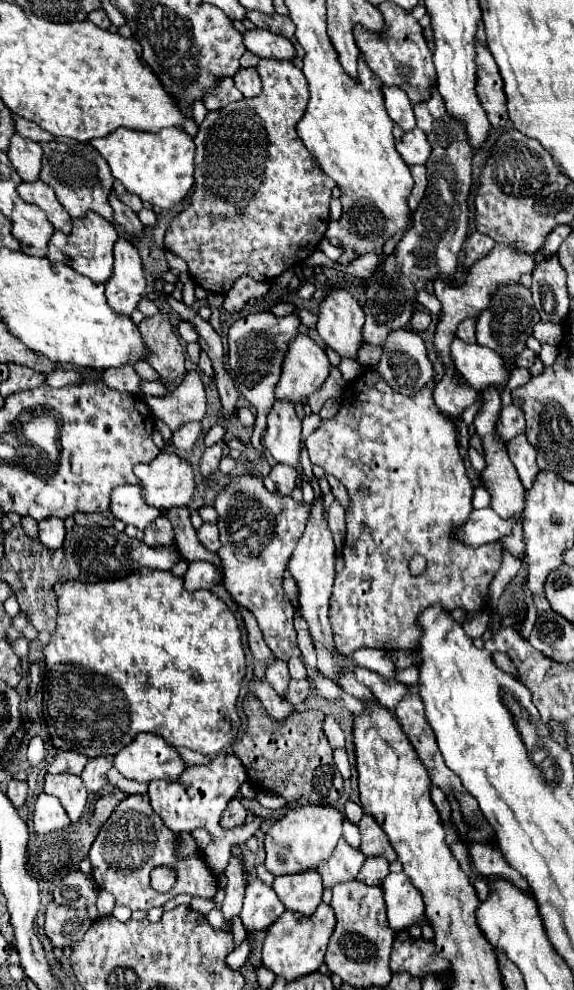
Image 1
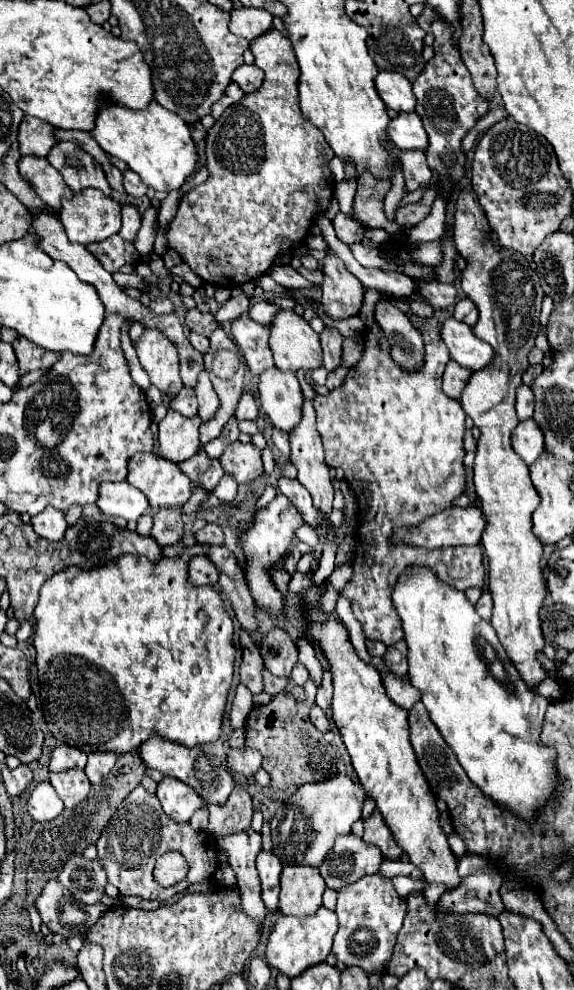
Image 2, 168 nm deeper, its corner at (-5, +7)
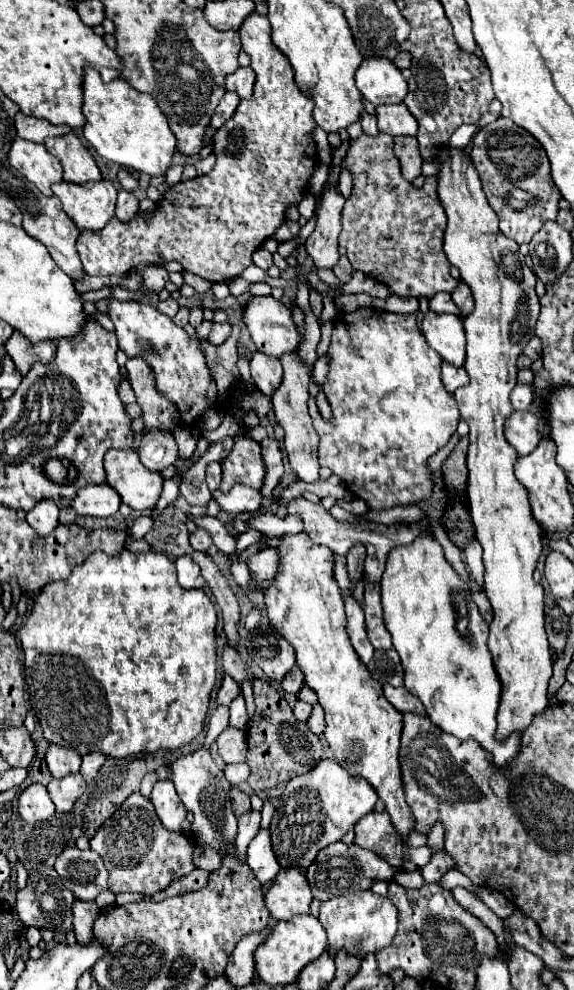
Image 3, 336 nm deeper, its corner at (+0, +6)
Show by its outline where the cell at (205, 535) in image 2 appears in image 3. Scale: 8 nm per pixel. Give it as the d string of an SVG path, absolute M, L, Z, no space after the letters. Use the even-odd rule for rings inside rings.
M197 528L191 536L189 536L189 544L193 550L199 550L199 552L207 552L209 546L211 546L211 536L207 530L203 528Z

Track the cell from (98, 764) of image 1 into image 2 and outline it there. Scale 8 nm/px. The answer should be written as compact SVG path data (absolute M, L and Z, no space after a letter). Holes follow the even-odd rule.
M90 753L88 763L86 763L86 775L92 785L102 783L102 779L110 773L110 769L116 763L116 753Z

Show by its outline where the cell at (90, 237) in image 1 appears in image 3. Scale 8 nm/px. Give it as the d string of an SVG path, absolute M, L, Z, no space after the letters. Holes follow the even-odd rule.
M99 180L87 184L57 182L51 190L63 202L63 210L79 230L101 230L115 216L117 190L113 182Z

